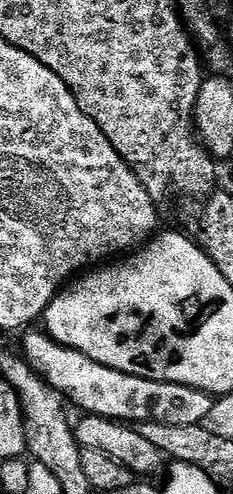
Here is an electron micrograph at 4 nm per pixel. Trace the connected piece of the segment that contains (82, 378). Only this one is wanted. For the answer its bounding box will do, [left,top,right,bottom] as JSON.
[22,331,213,426]

